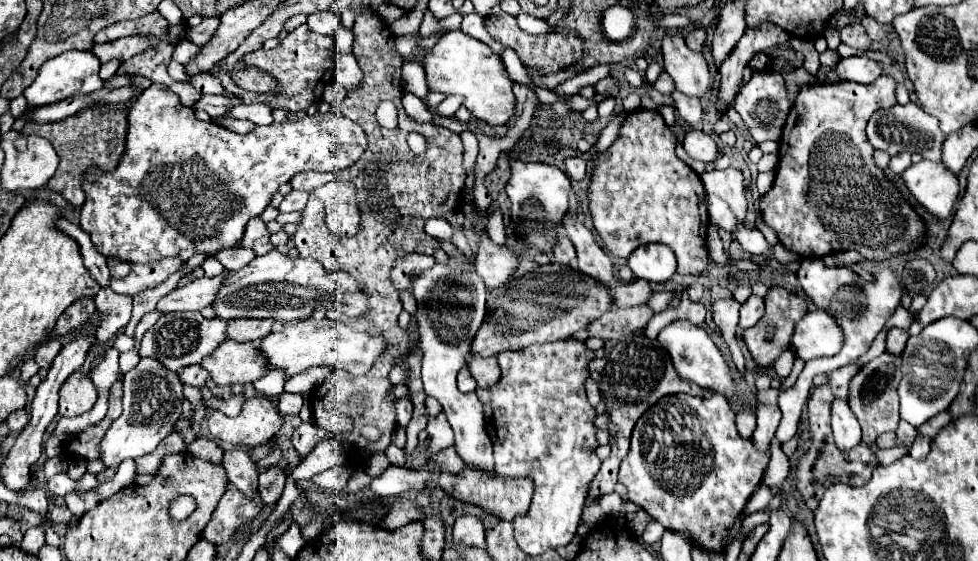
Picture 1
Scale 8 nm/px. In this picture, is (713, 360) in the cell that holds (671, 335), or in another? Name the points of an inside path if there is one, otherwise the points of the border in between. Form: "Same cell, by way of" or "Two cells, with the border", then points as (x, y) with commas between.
Same cell, by way of (695, 341)

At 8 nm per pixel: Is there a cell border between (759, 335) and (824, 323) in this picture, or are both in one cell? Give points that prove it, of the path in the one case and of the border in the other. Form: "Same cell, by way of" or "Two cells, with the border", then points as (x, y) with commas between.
Two cells, with the border (791, 347), (790, 344), (795, 325), (799, 322), (799, 319), (801, 319), (801, 317), (804, 317), (808, 313), (808, 311)

